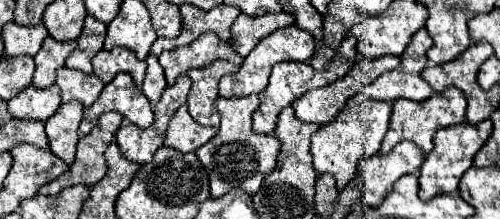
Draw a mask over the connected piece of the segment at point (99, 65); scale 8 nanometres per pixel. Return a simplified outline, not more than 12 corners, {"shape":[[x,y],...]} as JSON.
{"shape":[[130,49],[100,51],[94,75],[110,83],[116,73],[130,73],[142,85],[146,61]]}

